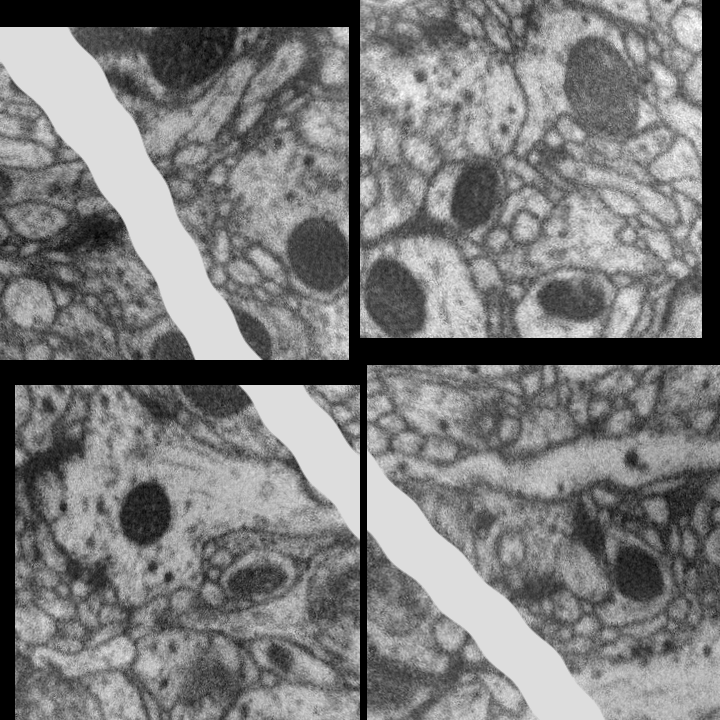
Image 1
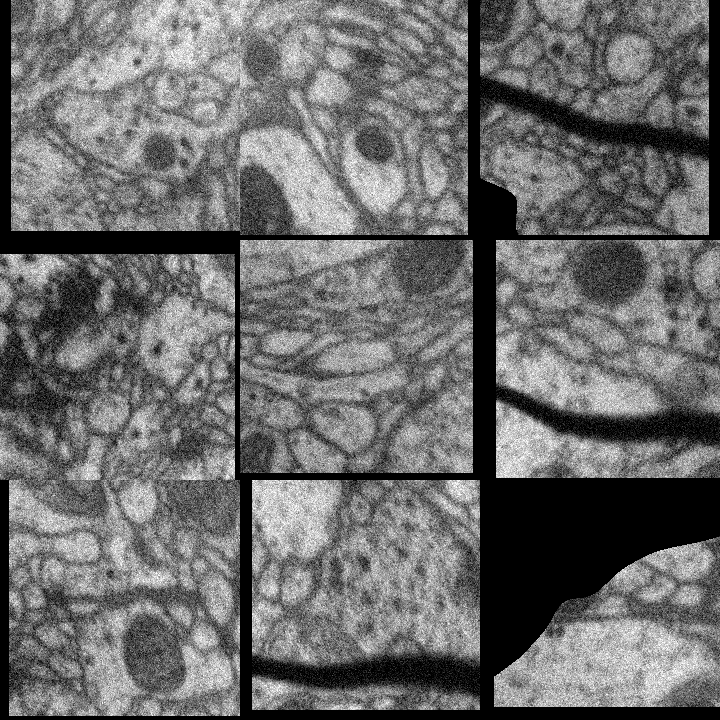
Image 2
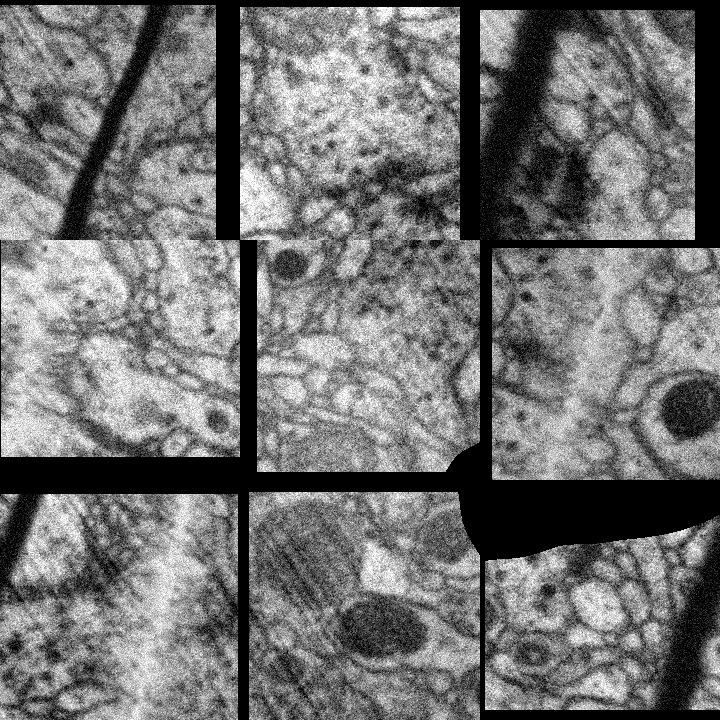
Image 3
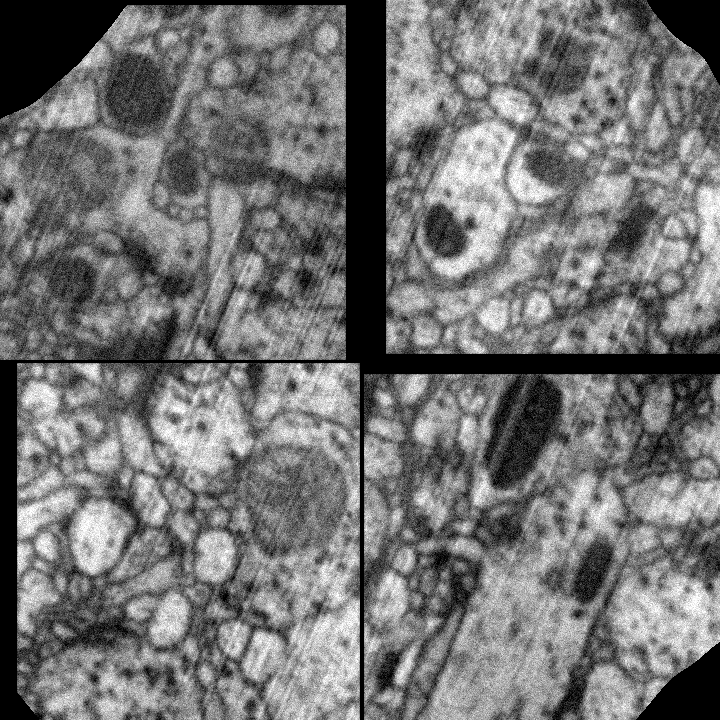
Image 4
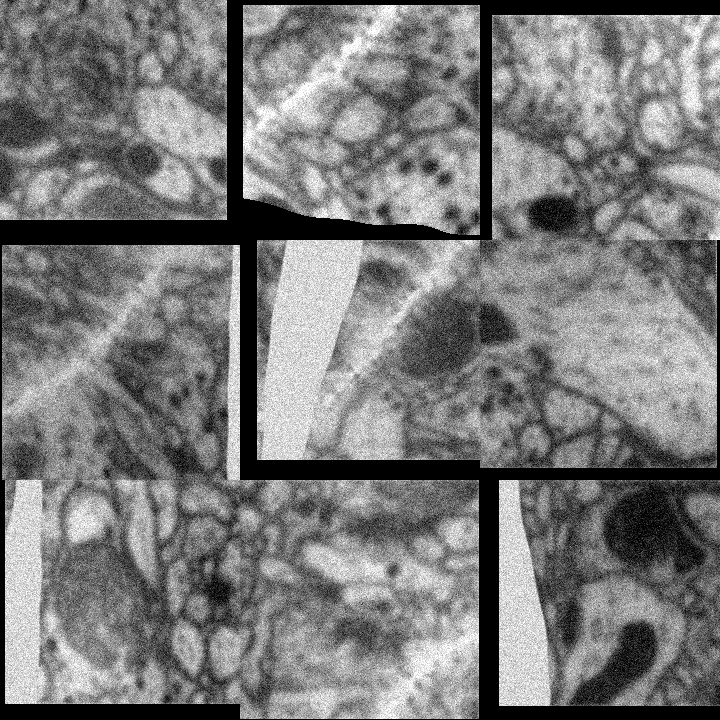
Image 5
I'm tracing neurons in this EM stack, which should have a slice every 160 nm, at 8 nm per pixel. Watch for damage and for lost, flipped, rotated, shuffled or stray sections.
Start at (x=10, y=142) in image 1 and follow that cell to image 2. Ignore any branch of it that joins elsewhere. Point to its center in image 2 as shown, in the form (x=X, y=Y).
(x=350, y=357)

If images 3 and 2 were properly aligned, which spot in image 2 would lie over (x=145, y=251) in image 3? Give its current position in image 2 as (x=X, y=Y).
(x=250, y=61)

